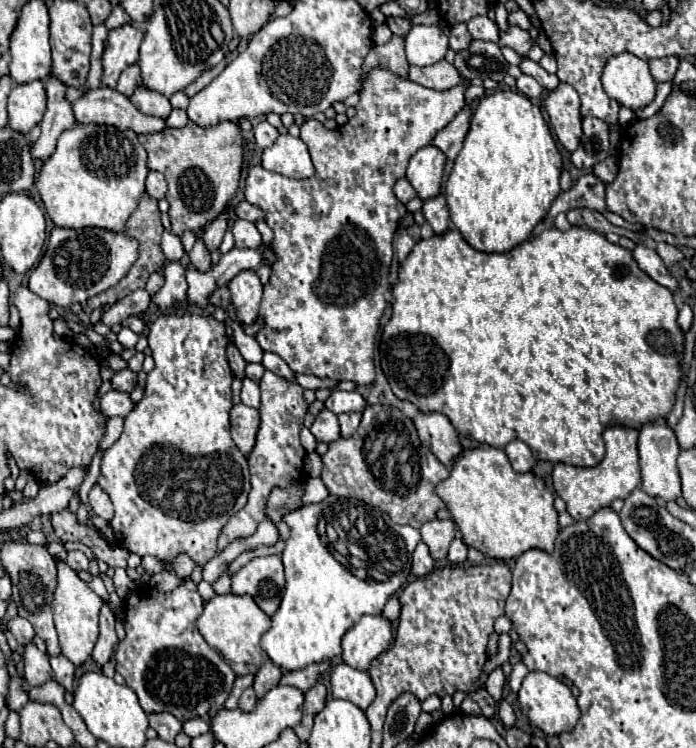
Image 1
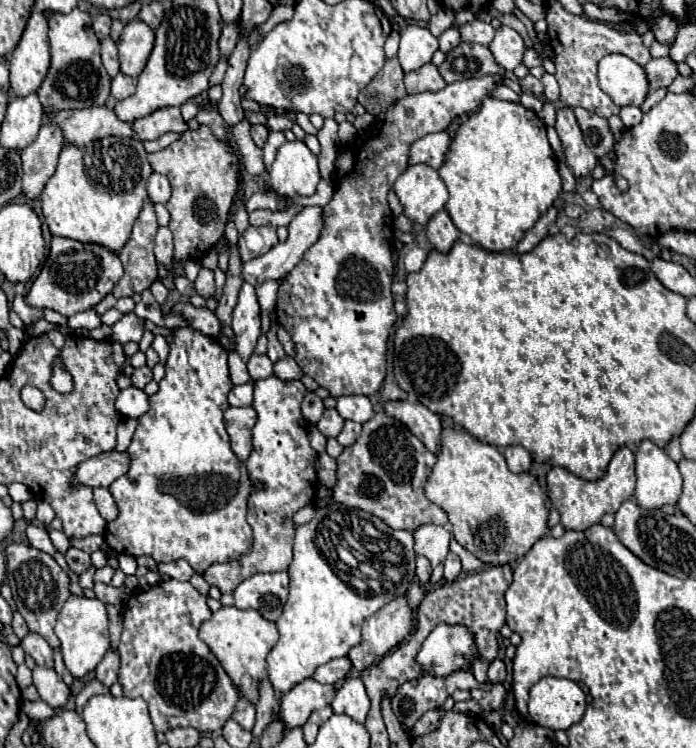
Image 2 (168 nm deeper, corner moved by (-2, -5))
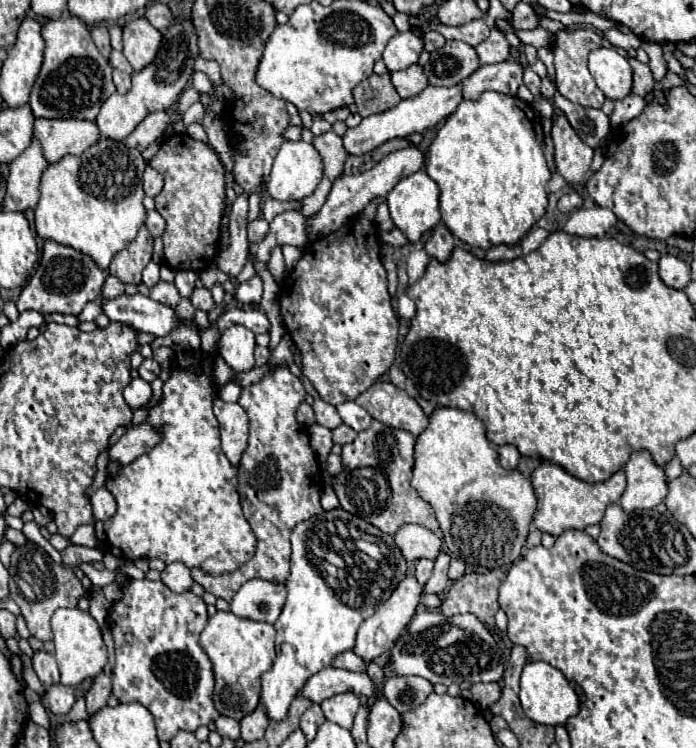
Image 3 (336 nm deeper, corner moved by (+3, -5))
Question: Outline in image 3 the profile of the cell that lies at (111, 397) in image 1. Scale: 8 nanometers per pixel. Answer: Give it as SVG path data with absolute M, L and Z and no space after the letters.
M135 378L127 384L127 388L123 390L123 396L125 396L127 406L131 410L137 410L143 404L147 404L147 400L151 398L151 386L149 386L149 382L145 382L141 378Z

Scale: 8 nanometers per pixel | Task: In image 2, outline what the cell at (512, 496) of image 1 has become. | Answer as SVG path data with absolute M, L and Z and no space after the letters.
M458 428L442 430L438 460L432 466L430 476L426 478L424 492L430 502L438 504L448 514L448 520L452 524L452 536L484 564L498 566L498 564L516 562L534 546L536 540L548 534L546 494L542 492L538 480L530 472L522 472L522 474L510 472L504 456L496 446L476 440L466 430L458 430Z

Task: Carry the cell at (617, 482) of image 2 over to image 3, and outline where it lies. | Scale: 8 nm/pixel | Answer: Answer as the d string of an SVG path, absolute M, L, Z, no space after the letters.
M541 464L533 472L531 482L533 482L533 488L535 488L535 496L537 496L537 512L533 516L533 524L541 532L549 532L553 536L563 534L569 528L583 530L591 524L599 524L599 520L603 518L605 508L609 504L619 502L621 494L625 492L625 484L627 484L623 470L615 472L605 482L589 484L589 482L583 482L583 480L571 476L561 466L555 466L555 464Z

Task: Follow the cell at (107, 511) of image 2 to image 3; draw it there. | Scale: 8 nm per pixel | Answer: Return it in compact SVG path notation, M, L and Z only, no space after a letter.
M105 486L91 494L91 506L95 520L109 520L115 514L115 498Z

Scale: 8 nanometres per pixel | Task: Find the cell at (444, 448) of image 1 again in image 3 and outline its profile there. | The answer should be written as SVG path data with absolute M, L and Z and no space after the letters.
M375 382L355 402L375 420L391 428L407 430L413 436L419 436L419 432L423 432L423 428L429 424L429 416L425 416L417 400L389 382Z

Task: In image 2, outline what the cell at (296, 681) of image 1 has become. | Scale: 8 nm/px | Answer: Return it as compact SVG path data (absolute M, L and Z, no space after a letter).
M348 656L344 658L336 658L336 660L330 660L326 664L322 664L316 672L314 672L314 680L320 680L322 684L338 684L342 682L350 672L352 672L352 662Z

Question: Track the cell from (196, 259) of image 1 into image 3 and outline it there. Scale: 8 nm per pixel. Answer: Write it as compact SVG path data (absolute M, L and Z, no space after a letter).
M205 286L193 290L193 294L191 294L191 302L193 302L195 308L201 308L201 310L205 310L205 312L209 312L209 310L213 308L213 304L215 304L213 298L211 298L211 292L209 292Z

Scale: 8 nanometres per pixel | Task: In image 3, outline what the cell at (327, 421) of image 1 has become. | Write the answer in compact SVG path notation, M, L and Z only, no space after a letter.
M319 398L313 402L313 410L315 410L315 416L317 416L317 424L321 424L321 426L325 426L329 430L343 424L343 420L339 418L335 406L331 406L331 404L327 404L327 402L319 400Z

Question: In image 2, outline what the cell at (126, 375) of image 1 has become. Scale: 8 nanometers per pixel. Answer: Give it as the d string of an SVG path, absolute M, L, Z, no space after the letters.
M146 364L140 366L140 368L136 368L134 374L132 374L132 384L138 386L138 388L144 388L150 380L152 380L152 378L150 378L150 368L148 368Z

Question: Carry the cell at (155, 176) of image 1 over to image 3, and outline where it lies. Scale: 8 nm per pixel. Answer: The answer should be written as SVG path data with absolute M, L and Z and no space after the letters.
M151 166L145 168L143 188L145 188L145 194L151 196L151 198L155 198L161 192L161 188L163 188L163 176L157 170L153 170Z

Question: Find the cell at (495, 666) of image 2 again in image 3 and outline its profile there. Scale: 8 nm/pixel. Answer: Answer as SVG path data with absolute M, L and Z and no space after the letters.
M491 682L491 684L473 684L471 686L471 694L473 694L473 698L471 698L471 702L479 708L479 710L485 710L485 708L489 708L495 700L499 700L499 696L501 696L501 688L499 688L499 684L497 682Z

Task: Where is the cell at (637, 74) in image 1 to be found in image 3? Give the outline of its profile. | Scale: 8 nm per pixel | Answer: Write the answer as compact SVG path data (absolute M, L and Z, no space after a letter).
M609 48L593 50L589 54L589 72L605 94L605 98L623 100L631 94L633 70L623 54Z

